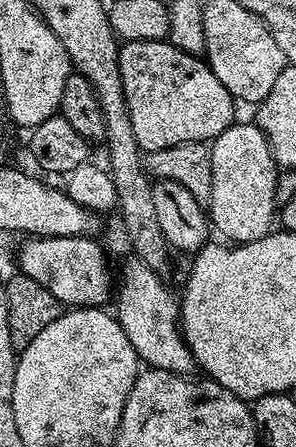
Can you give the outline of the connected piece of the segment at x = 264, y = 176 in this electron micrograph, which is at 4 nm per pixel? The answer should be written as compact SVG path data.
M255 123L229 125L227 131L213 138L209 145L209 154L211 155L211 199L207 206L207 216L212 228L216 232L218 229L225 236L222 238L229 243L263 239L267 234L274 232L275 218L279 213L279 206L275 199L279 166L261 128Z

